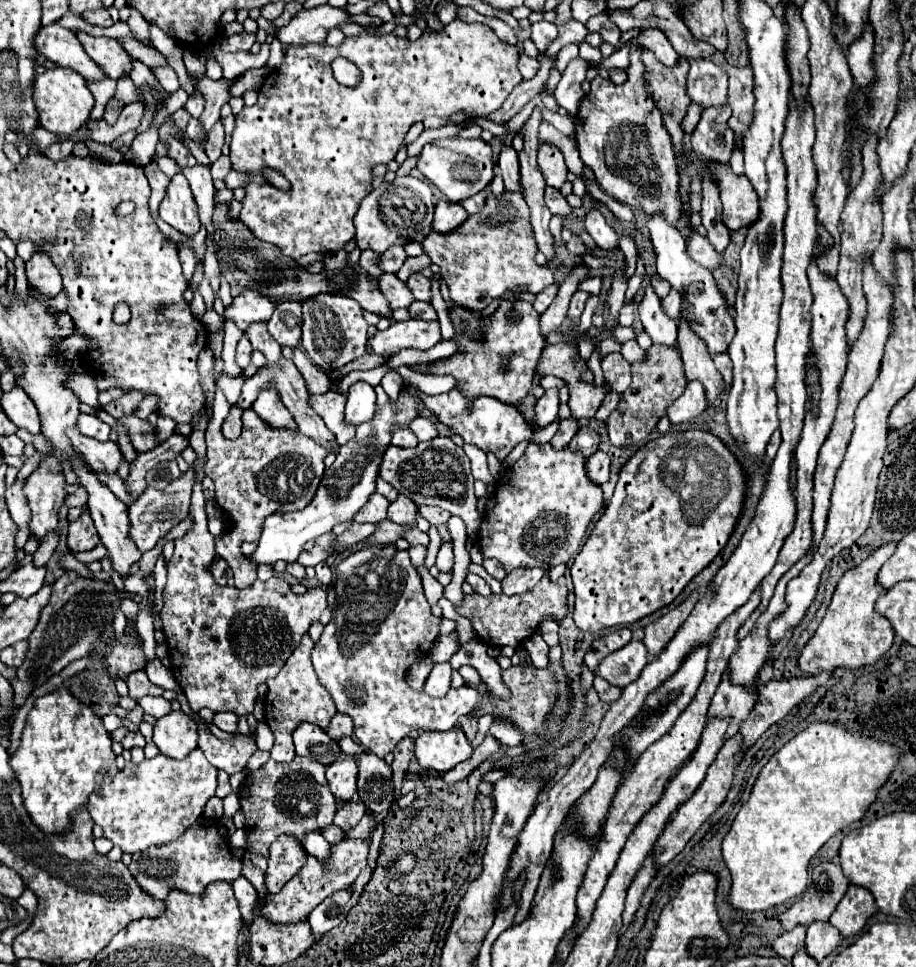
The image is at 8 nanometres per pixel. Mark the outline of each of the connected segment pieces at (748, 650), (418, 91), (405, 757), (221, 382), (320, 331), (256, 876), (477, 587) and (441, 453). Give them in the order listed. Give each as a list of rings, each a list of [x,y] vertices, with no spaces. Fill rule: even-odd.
[[[814,549],[800,559],[780,581],[776,587],[776,593],[770,601],[770,605],[766,607],[764,615],[758,617],[756,625],[752,627],[752,631],[740,641],[736,653],[732,655],[730,661],[730,669],[732,669],[732,683],[736,685],[752,685],[754,677],[758,675],[758,671],[762,669],[762,665],[770,659],[770,651],[772,651],[772,643],[768,639],[768,623],[780,615],[780,611],[786,609],[786,601],[784,601],[784,593],[786,593],[786,585],[792,577],[796,577],[796,573],[800,573],[800,569],[810,561],[810,557],[814,555]]]
[[[460,19],[444,25],[442,31],[426,27],[418,41],[402,39],[396,33],[382,33],[382,55],[380,29],[374,25],[366,27],[356,37],[346,37],[338,47],[330,47],[326,43],[288,47],[284,63],[262,83],[258,103],[236,115],[230,161],[234,171],[246,171],[248,175],[240,221],[254,233],[254,237],[276,245],[290,259],[300,259],[308,253],[332,253],[342,249],[354,237],[352,217],[360,207],[360,201],[372,191],[372,169],[380,163],[390,163],[396,157],[408,129],[430,115],[450,119],[450,115],[458,111],[466,117],[484,117],[494,113],[522,81],[516,63],[518,47],[500,41],[494,31],[482,23],[464,23]],[[336,57],[346,57],[360,69],[362,91],[372,79],[376,79],[378,87],[378,77],[382,73],[382,95],[344,95],[348,89],[336,85],[330,69],[330,63]],[[316,79],[328,91],[332,89],[332,93],[316,95]],[[264,169],[282,171],[292,189],[282,191],[270,187],[262,173]]]
[[[404,737],[404,741],[400,741],[400,745],[396,745],[394,749],[394,787],[396,787],[396,799],[400,797],[400,785],[404,781],[404,771],[410,765],[410,759],[414,757],[414,739],[412,737]]]
[[[220,377],[220,379],[218,379],[218,387],[224,391],[224,395],[226,395],[226,399],[228,399],[228,403],[230,403],[230,405],[234,405],[234,403],[236,403],[236,399],[238,399],[238,395],[240,395],[240,389],[242,389],[242,385],[244,385],[242,377],[238,377],[238,379]]]
[[[318,293],[308,301],[302,301],[302,347],[314,365],[330,373],[332,369],[340,369],[346,363],[358,359],[366,353],[368,339],[368,323],[364,321],[362,307],[344,295]]]
[[[296,757],[292,763],[278,763],[278,761],[268,761],[264,767],[260,767],[258,771],[250,773],[244,779],[244,785],[240,789],[240,805],[242,811],[246,815],[246,837],[248,837],[248,847],[244,851],[242,857],[242,875],[254,885],[254,889],[258,891],[258,895],[262,897],[262,905],[264,899],[268,895],[268,889],[264,885],[264,873],[266,873],[266,865],[268,865],[268,849],[272,845],[272,841],[276,841],[278,835],[292,835],[296,837],[300,843],[304,841],[304,837],[312,831],[322,831],[324,827],[332,825],[334,815],[336,815],[336,799],[332,797],[330,789],[328,789],[328,781],[324,777],[326,767],[316,763],[316,761],[308,761],[304,757]]]
[[[468,573],[468,577],[466,577],[466,581],[472,585],[472,589],[478,593],[478,595],[490,595],[492,591],[490,591],[490,587],[488,587],[488,583],[482,579],[482,577],[478,577],[478,575],[474,575],[474,573]]]
[[[436,437],[432,441],[420,443],[416,449],[400,449],[394,445],[388,447],[382,457],[380,477],[388,481],[398,493],[412,499],[418,507],[434,505],[460,517],[466,525],[466,533],[470,539],[478,535],[482,517],[476,511],[474,477],[470,473],[470,459],[462,447],[452,443],[450,437]]]

